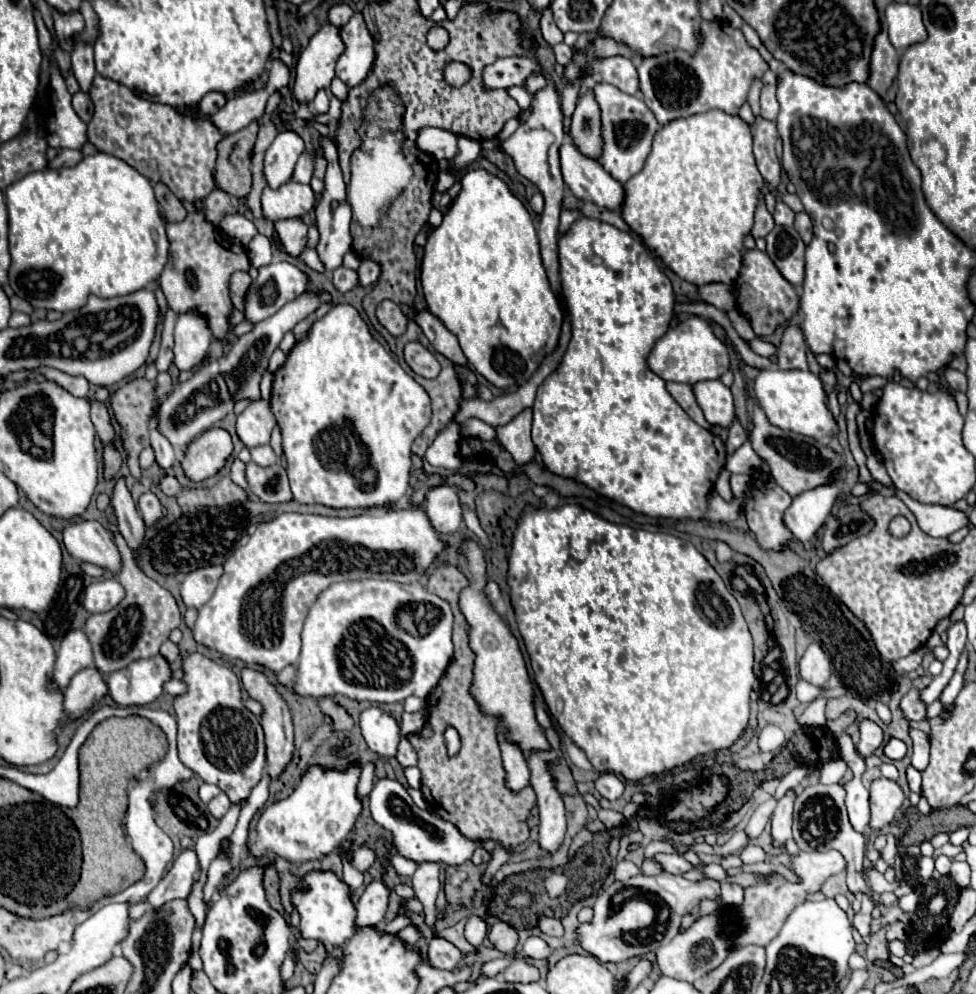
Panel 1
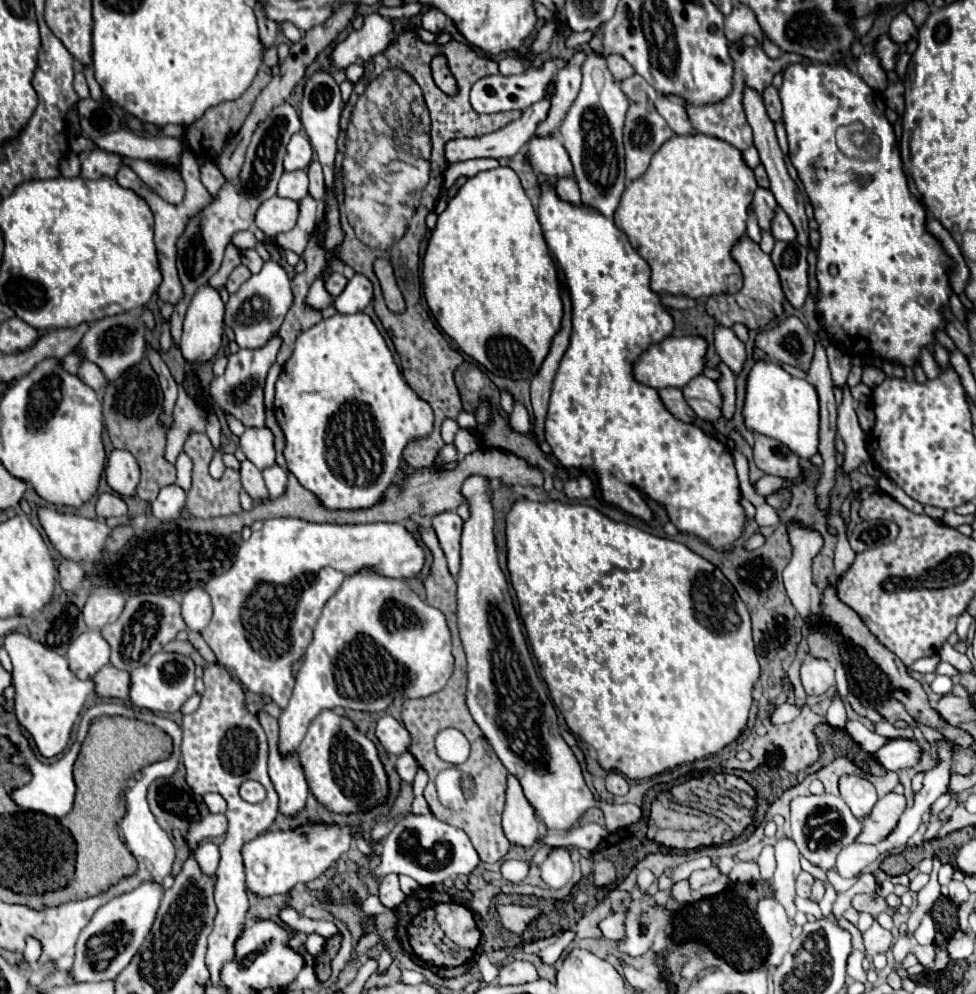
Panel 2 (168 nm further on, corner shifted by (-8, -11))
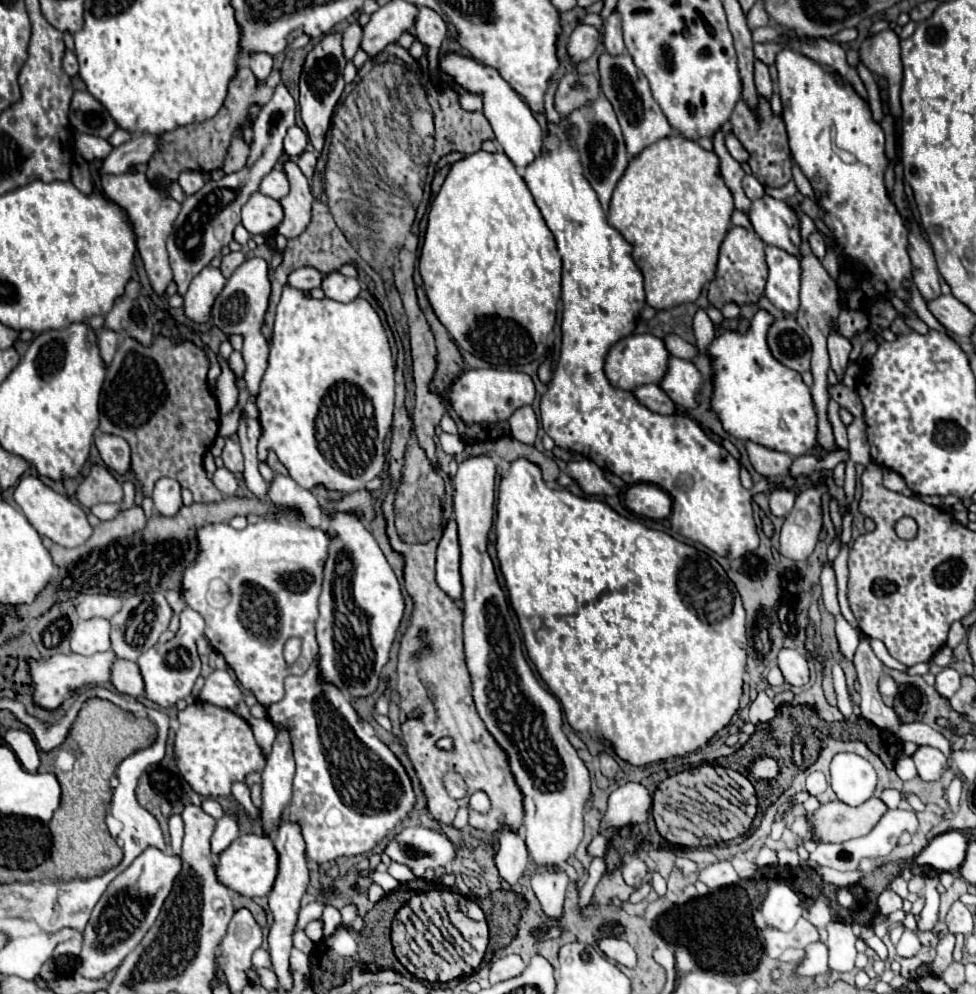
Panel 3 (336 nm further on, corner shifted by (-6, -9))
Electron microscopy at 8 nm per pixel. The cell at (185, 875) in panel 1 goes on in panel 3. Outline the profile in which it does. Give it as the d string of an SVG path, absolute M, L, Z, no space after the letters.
M224 815L212 833L210 845L212 845L212 855L218 857L238 835L238 817L236 815Z

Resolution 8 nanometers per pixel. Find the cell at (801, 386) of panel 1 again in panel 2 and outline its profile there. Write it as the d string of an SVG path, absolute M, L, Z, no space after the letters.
M756 361L746 379L746 399L742 407L746 429L784 443L800 459L810 459L818 451L818 395L812 383L796 379L774 361Z

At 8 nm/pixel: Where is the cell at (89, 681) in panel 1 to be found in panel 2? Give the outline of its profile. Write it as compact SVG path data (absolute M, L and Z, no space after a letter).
M106 665L92 679L96 683L96 693L100 697L116 697L120 701L128 701L128 691L130 691L128 671L120 671L112 665Z

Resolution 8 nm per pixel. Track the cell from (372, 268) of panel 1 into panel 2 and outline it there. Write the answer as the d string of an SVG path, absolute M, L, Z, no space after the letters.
M354 275L344 291L334 299L334 307L338 313L356 313L362 311L372 299L372 283L364 275Z

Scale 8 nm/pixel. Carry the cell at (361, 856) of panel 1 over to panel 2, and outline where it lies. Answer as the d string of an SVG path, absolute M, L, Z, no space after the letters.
M384 877L382 883L380 883L380 901L382 901L386 907L394 909L394 907L398 907L404 899L406 899L406 895L404 895L404 893L400 891L400 887L398 887L398 877Z

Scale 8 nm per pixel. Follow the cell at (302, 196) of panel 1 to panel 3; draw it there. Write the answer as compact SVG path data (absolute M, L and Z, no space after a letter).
M254 193L254 197L250 197L250 201L242 207L242 225L252 235L276 231L282 219L284 219L282 205L276 199L266 197L262 193Z

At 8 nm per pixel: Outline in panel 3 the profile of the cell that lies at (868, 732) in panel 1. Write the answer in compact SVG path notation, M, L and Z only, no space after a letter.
M920 745L914 755L912 755L912 761L916 763L916 769L918 769L918 775L924 779L924 781L936 781L940 779L942 771L946 769L946 755L930 745Z

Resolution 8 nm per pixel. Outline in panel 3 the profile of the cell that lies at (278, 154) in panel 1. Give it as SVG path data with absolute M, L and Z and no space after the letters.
M290 127L288 135L284 137L284 153L288 157L300 157L308 145L308 135L300 127Z

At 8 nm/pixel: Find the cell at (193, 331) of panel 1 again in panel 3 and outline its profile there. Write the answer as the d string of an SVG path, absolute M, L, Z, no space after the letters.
M206 267L194 281L190 283L188 293L184 295L184 315L194 323L208 323L212 305L218 293L224 289L226 279L220 269Z

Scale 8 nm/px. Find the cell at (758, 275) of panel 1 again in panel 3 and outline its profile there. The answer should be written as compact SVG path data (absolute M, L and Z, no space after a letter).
M732 227L728 231L720 247L716 277L708 287L708 303L712 307L722 309L728 303L736 303L738 307L742 307L742 305L758 303L764 297L764 287L766 287L766 277L768 277L764 247L766 247L764 241L754 231L748 231L742 227Z

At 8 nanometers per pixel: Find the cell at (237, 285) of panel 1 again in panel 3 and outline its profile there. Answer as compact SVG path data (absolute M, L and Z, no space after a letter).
M238 251L238 253L230 253L230 255L222 257L222 265L220 265L222 275L224 275L226 279L230 279L230 275L232 275L244 261L246 261L246 255L244 255L242 251Z

